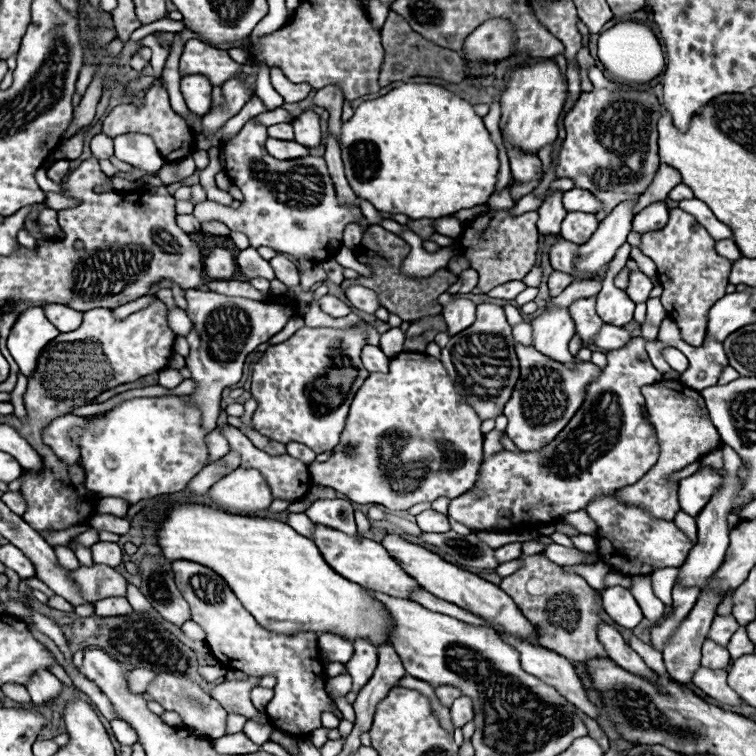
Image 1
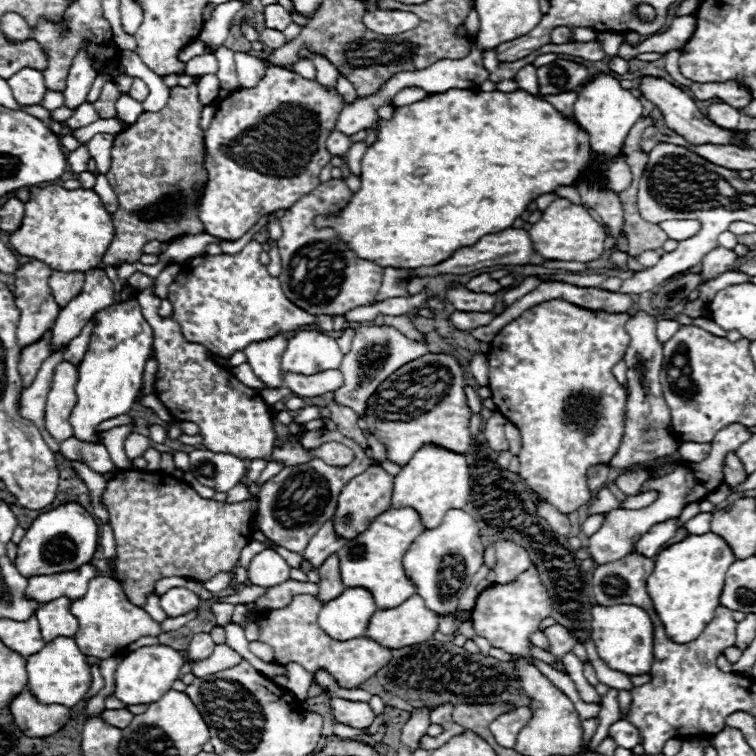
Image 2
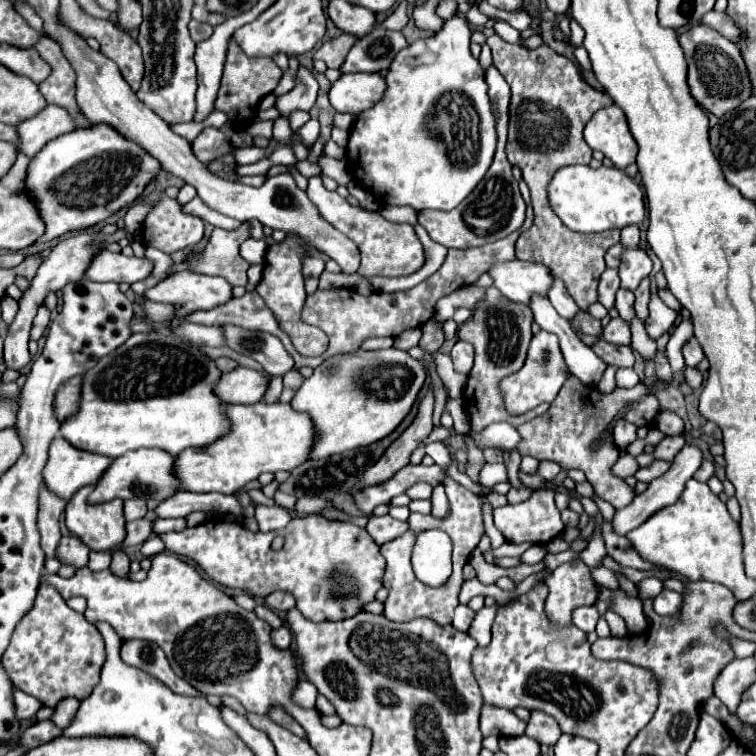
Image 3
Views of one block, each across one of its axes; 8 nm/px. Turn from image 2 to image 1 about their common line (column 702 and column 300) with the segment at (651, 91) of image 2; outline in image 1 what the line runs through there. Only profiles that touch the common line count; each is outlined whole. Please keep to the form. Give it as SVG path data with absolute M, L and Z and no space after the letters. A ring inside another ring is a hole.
M306 110L302 112L294 122L294 140L306 148L318 148L322 142L322 132L320 132L320 118L312 112Z

